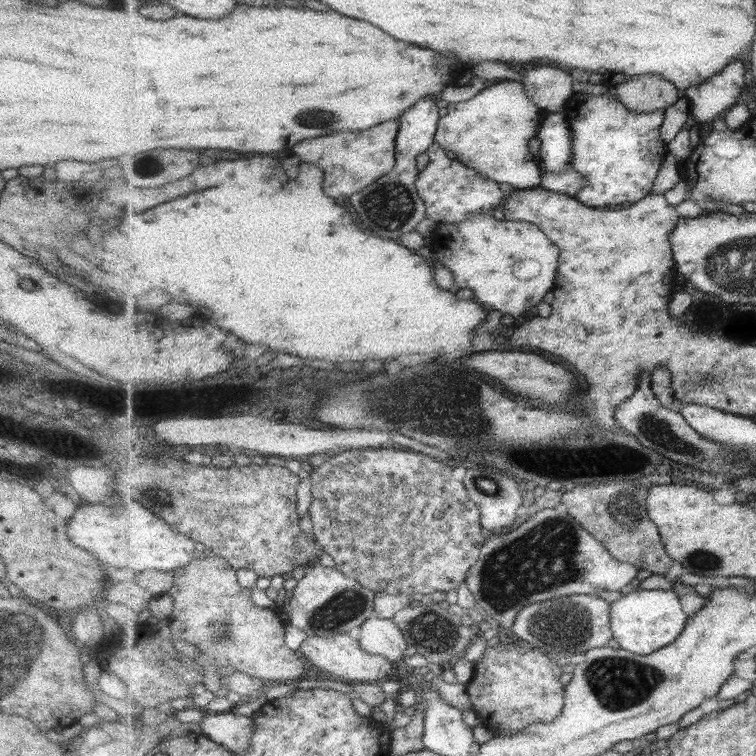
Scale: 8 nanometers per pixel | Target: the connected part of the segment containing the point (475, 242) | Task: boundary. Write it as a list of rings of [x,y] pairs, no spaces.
[[[472,214],[463,222],[439,224],[433,235],[440,236],[443,244],[443,256],[433,259],[434,266],[441,264],[457,272],[455,282],[461,288],[471,288],[479,302],[502,314],[527,317],[527,312],[539,306],[556,285],[561,249],[536,224]]]

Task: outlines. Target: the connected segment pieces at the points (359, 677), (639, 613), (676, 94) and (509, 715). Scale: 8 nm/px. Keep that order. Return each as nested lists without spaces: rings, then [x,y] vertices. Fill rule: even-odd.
[[[348,633],[337,634],[329,638],[308,637],[303,643],[301,651],[314,668],[331,673],[335,679],[352,683],[375,683],[376,680],[387,678],[394,670],[395,664],[380,654],[369,654],[360,647],[360,643],[349,636]]]
[[[638,590],[613,601],[611,628],[621,648],[647,656],[672,645],[685,630],[690,616],[683,612],[679,596],[670,590]]]
[[[644,74],[634,76],[632,81],[623,81],[609,87],[610,93],[633,112],[655,112],[667,110],[684,95],[672,82],[665,80],[658,74]]]
[[[500,643],[486,646],[481,658],[475,662],[476,675],[467,686],[467,694],[473,704],[478,718],[484,726],[489,727],[495,736],[509,736],[525,730],[532,724],[542,722],[547,724],[555,722],[564,713],[566,705],[566,685],[561,682],[563,676],[563,662],[559,657],[551,657],[549,654],[537,648],[532,648],[524,643]]]

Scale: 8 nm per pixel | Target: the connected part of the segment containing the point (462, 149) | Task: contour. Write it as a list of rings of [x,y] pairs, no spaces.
[[[505,80],[481,89],[467,101],[450,103],[447,114],[441,117],[435,139],[437,144],[453,152],[457,159],[478,170],[481,175],[501,184],[506,182],[514,189],[533,189],[541,186],[545,171],[541,168],[539,156],[531,154],[529,142],[540,133],[547,114],[548,112],[537,106],[537,103],[529,96],[522,81]]]

